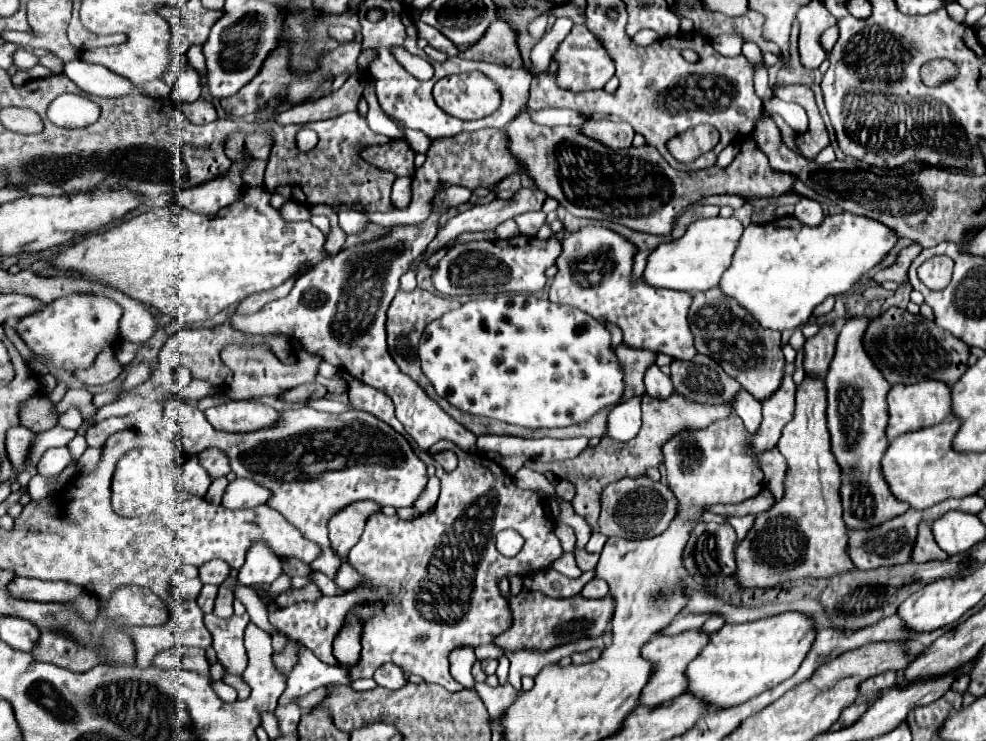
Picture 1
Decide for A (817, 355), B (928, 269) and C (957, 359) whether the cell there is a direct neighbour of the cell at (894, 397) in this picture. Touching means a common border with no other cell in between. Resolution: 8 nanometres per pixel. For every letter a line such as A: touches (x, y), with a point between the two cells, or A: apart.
A: apart
B: apart
C: touches (922, 380)

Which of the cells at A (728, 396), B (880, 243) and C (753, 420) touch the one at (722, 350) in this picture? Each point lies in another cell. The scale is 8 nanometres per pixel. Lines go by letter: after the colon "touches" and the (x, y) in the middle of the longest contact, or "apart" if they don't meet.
A: touches (721, 368)
B: touches (747, 311)
C: touches (751, 395)

